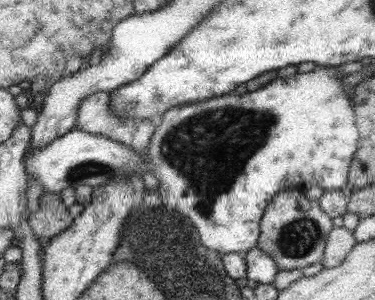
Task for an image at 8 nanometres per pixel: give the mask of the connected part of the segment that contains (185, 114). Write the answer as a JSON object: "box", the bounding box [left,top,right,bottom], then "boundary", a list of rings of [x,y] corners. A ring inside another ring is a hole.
{"box":[23,66,359,254],"boundary":[[[316,66],[310,73],[302,73],[292,75],[292,77],[286,77],[286,79],[274,79],[270,81],[268,85],[264,85],[262,89],[256,89],[252,93],[244,93],[244,95],[224,95],[224,97],[218,97],[218,99],[208,99],[206,103],[194,103],[192,105],[177,106],[162,114],[162,123],[155,127],[155,131],[151,136],[150,142],[147,144],[148,150],[146,150],[146,156],[138,154],[136,150],[132,150],[130,146],[124,146],[117,143],[115,140],[107,139],[100,135],[91,135],[90,133],[81,131],[76,127],[73,127],[71,131],[68,131],[63,137],[54,139],[52,144],[46,147],[40,147],[36,151],[28,151],[27,158],[23,160],[24,167],[28,172],[28,178],[30,180],[38,180],[42,184],[44,191],[48,193],[59,194],[61,189],[71,187],[74,189],[77,185],[90,185],[91,188],[99,186],[107,186],[112,181],[118,181],[118,179],[124,179],[124,177],[132,177],[132,175],[143,176],[144,173],[152,173],[158,180],[158,193],[160,194],[160,200],[174,212],[178,212],[184,217],[188,218],[188,221],[192,223],[200,243],[203,247],[207,247],[210,250],[217,251],[219,254],[225,253],[238,253],[244,254],[252,248],[256,248],[256,243],[259,239],[259,221],[263,217],[264,209],[268,206],[268,203],[274,196],[280,193],[280,191],[290,190],[299,191],[309,186],[318,185],[318,187],[326,187],[328,191],[332,189],[344,189],[347,191],[347,179],[350,175],[351,161],[355,157],[355,151],[358,149],[357,143],[359,142],[357,133],[357,127],[355,126],[355,113],[353,111],[353,105],[348,95],[341,89],[340,80],[335,76],[334,68]]]}

